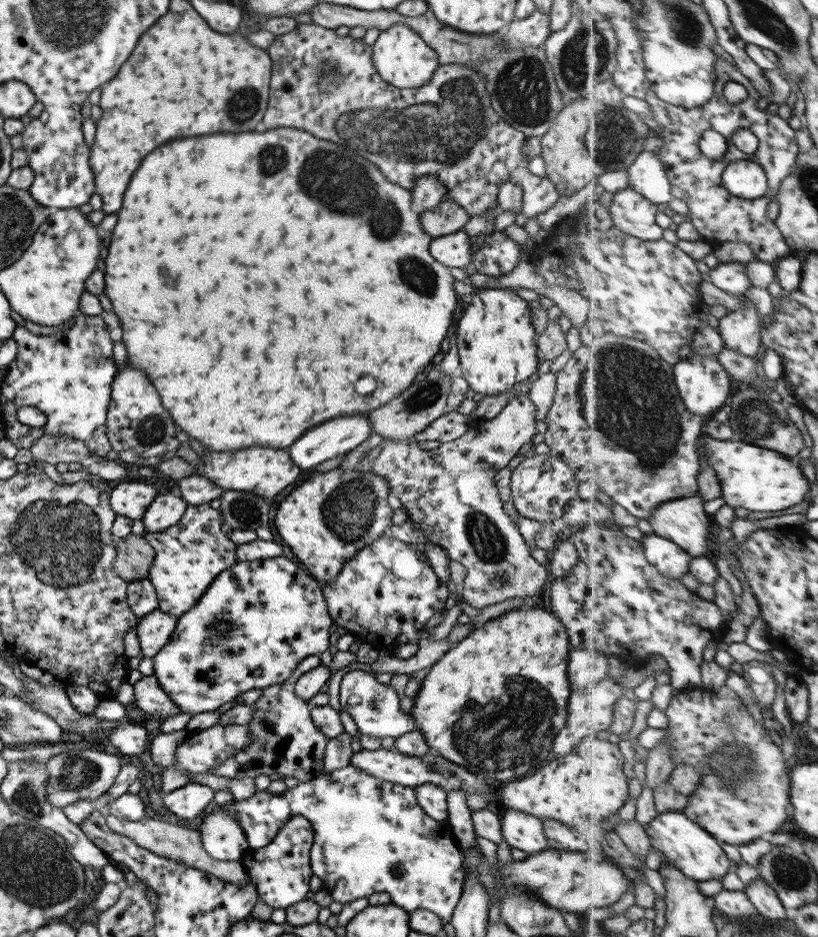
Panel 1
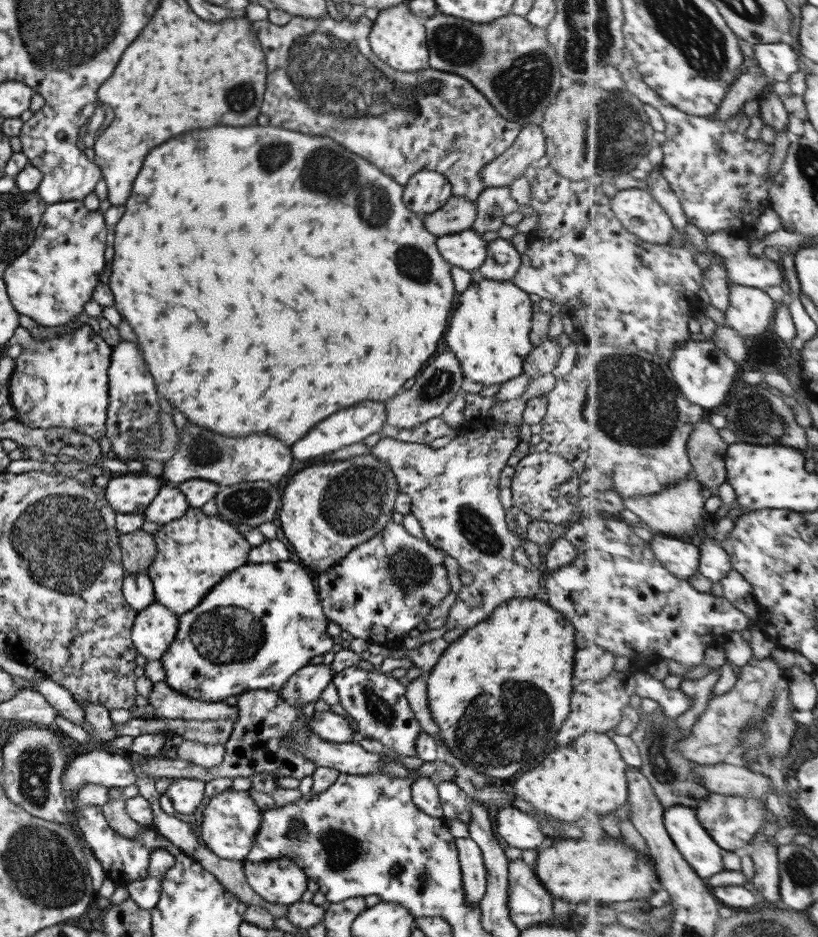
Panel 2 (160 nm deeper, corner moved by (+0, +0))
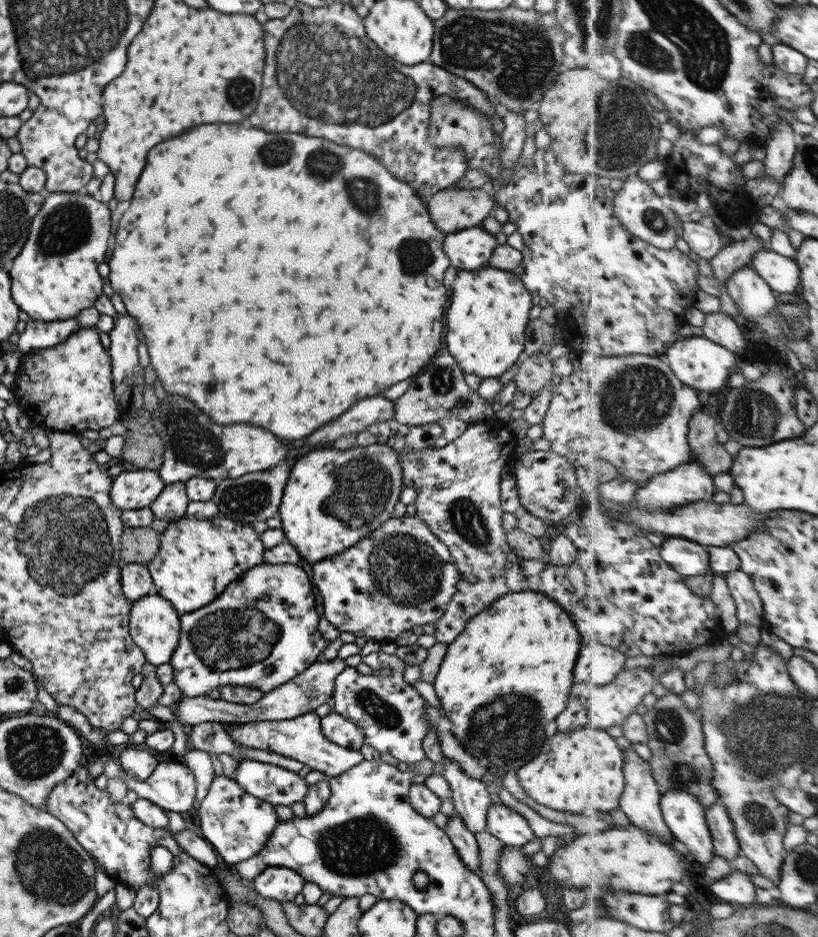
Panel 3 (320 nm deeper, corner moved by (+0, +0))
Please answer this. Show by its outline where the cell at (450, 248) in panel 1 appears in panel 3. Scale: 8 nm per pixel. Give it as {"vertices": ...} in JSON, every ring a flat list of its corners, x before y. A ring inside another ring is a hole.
{"vertices":[[481,226,447,233,442,244,450,266,457,270,475,270,487,264,495,247,494,235]]}

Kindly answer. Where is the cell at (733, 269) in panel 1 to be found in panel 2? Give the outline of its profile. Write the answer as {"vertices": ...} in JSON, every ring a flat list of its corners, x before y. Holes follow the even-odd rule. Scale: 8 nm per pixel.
{"vertices":[[728,230,708,235,708,248,719,254,728,268,730,284,739,283,755,288,769,288,783,284,784,268,780,261,751,254,751,243,743,237,733,237]]}

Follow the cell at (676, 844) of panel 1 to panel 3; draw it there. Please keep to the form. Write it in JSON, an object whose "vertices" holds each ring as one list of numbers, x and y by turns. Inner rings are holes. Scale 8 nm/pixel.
{"vertices":[[669,789,662,795,662,813,671,832,682,849,688,852,691,858,702,864,709,864,716,854,714,837,710,831,710,824,706,817,705,805,698,796,685,789]]}

